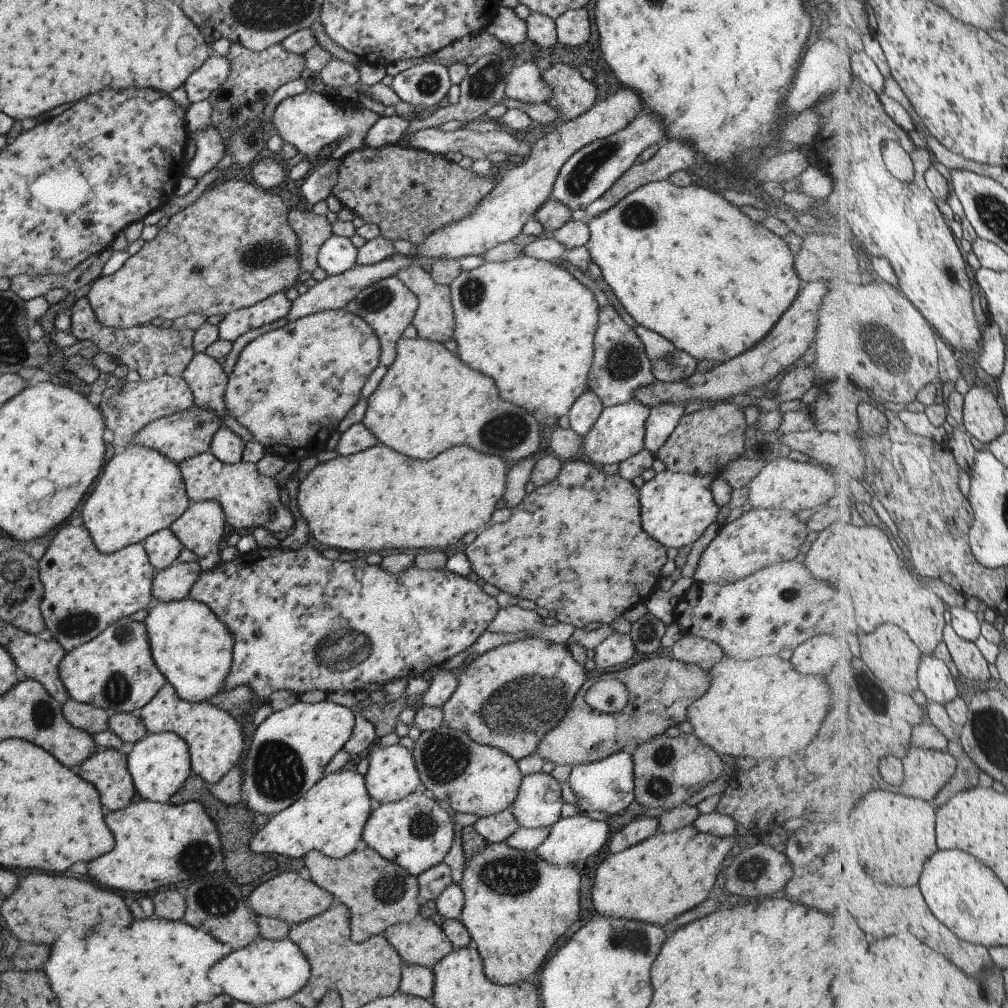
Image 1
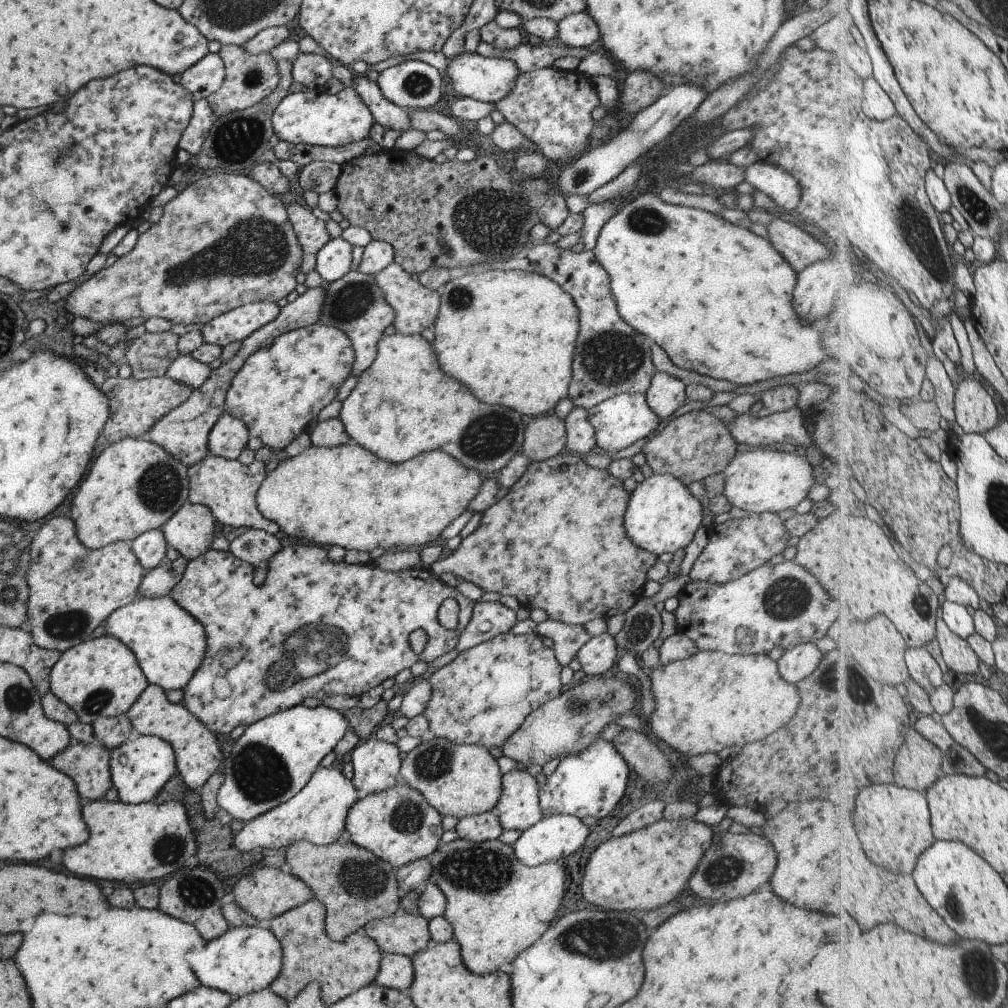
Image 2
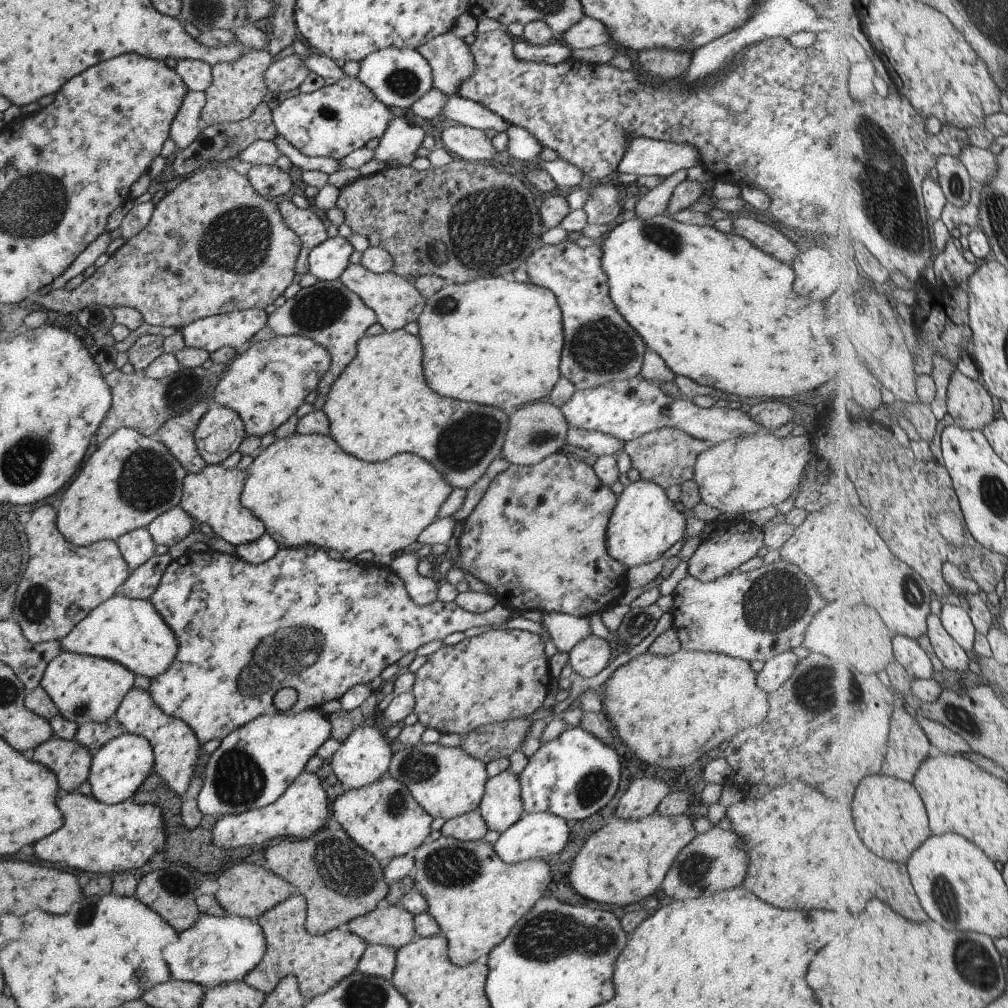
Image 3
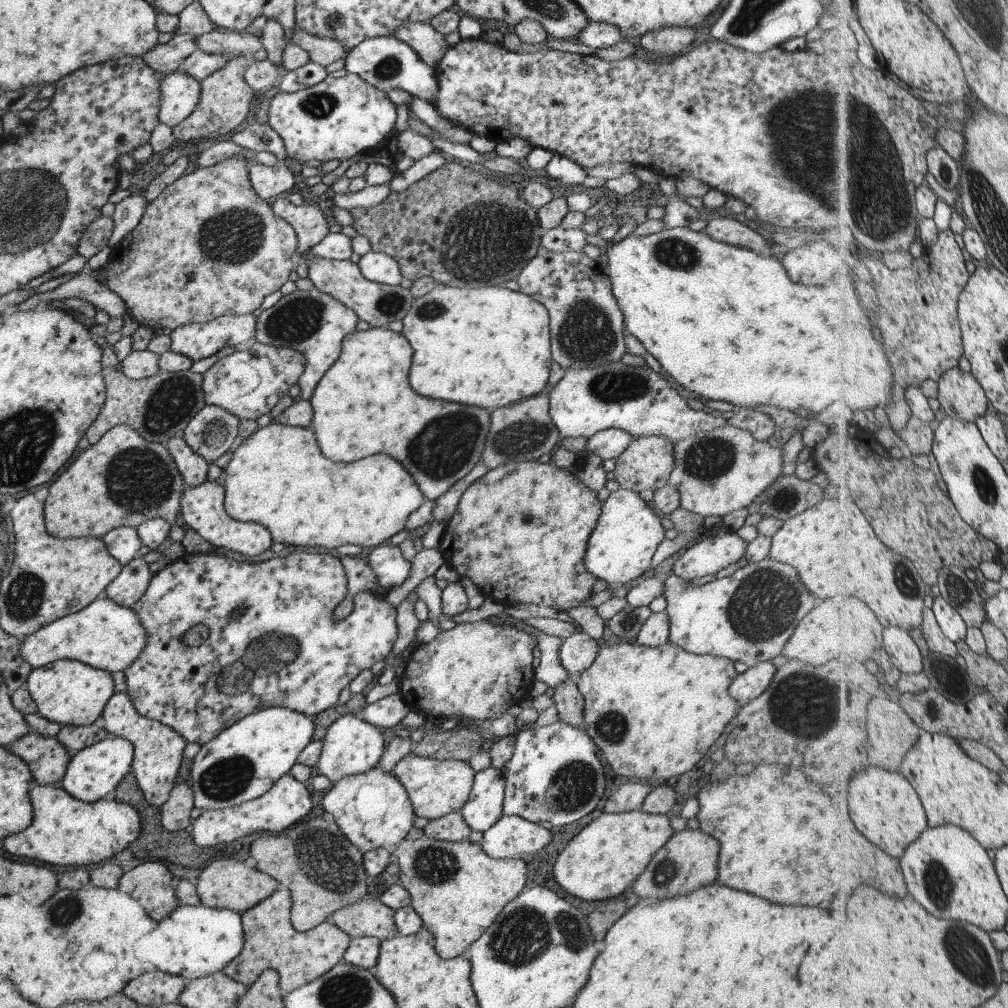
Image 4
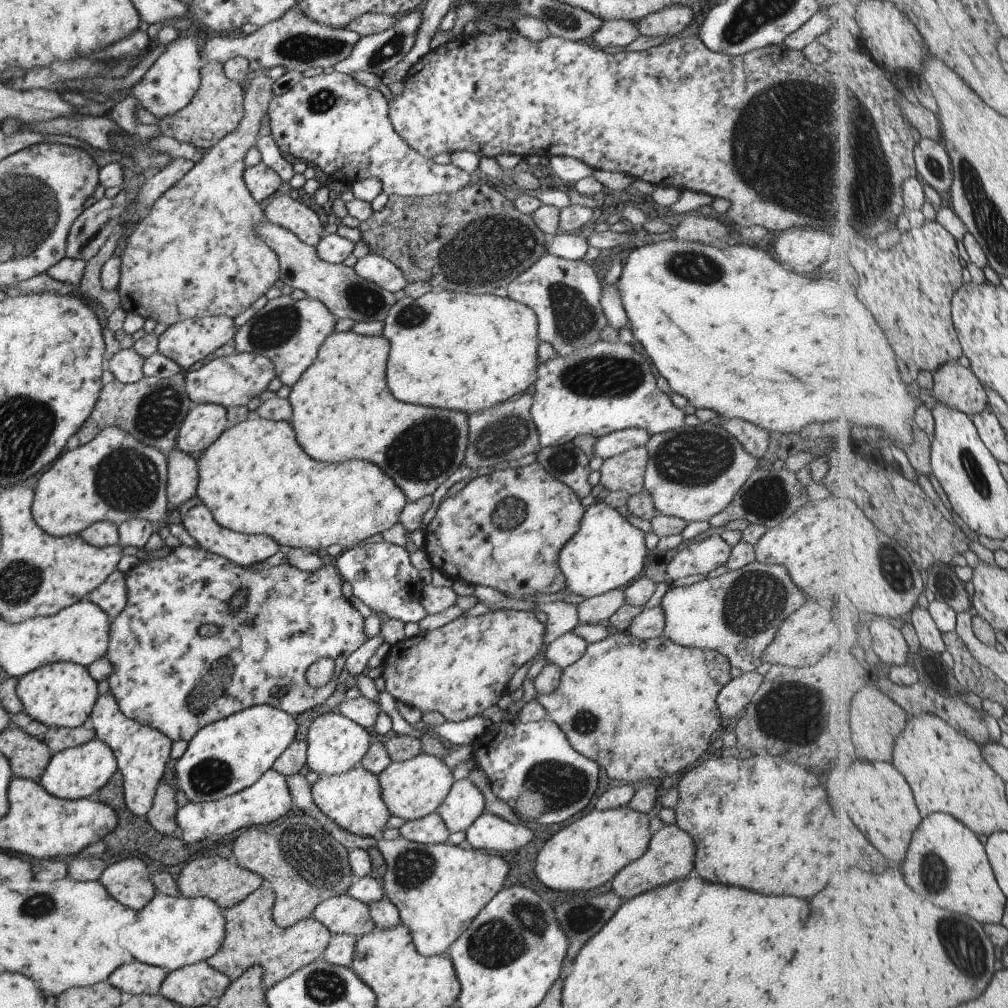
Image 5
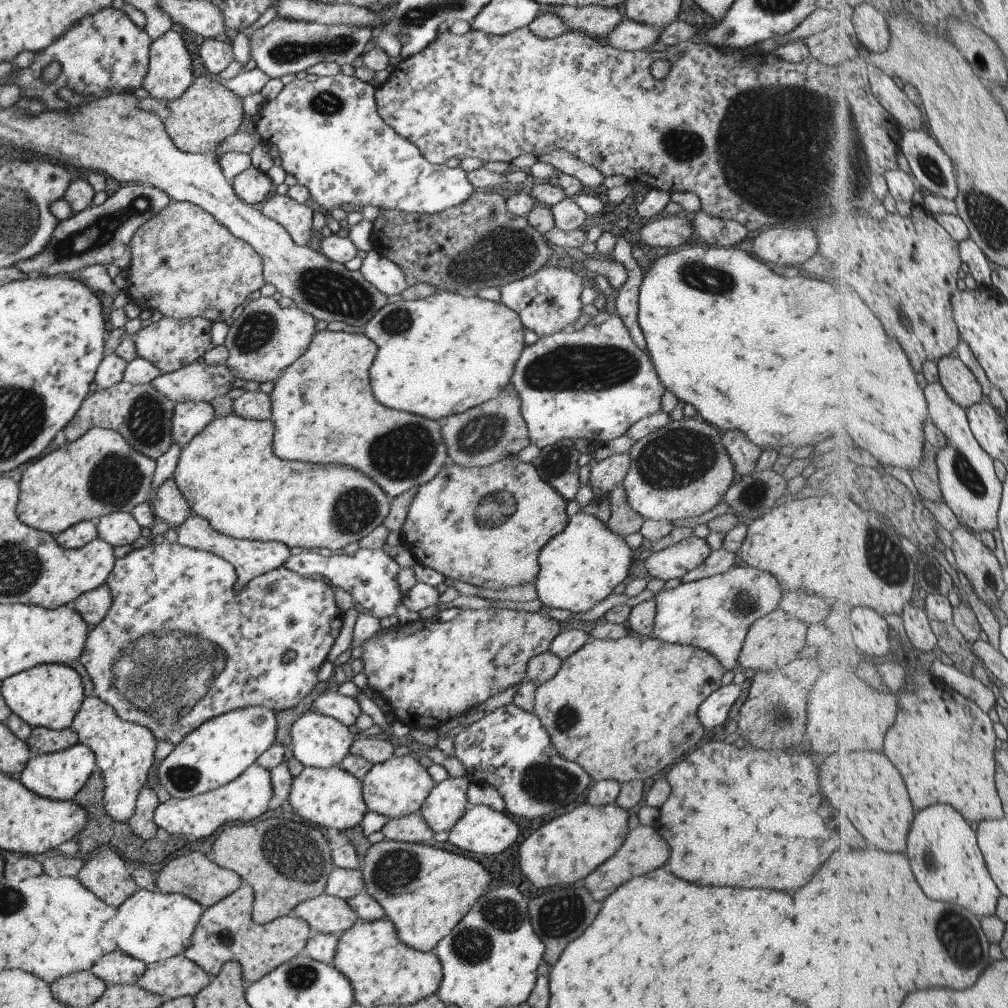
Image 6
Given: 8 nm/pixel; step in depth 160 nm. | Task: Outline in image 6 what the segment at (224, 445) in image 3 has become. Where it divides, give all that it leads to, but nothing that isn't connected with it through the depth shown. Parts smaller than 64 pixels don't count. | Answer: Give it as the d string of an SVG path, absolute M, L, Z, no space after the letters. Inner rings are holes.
M203 401L174 403L171 417L171 442L184 447L199 434L215 417L213 407Z

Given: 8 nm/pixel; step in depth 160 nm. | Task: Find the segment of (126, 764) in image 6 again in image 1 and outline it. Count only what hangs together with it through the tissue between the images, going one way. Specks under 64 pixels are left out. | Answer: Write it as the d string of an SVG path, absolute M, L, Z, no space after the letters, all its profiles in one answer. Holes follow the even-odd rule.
M165 683L157 694L137 712L147 733L174 732L187 744L193 774L214 785L226 772L237 766L243 756L241 723L226 711L207 701L192 703L180 699L175 689Z

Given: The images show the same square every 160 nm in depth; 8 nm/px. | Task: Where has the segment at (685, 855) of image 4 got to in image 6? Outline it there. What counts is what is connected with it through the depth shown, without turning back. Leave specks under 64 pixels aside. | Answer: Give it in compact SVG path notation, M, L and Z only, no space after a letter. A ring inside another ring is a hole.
M654 825L637 826L635 829L628 830L624 836L624 842L617 849L617 852L603 864L600 864L599 867L593 869L580 884L589 890L593 900L601 902L609 896L609 892L613 892L615 888L619 888L624 882L636 876L643 876L643 874L663 866L663 862L667 862L667 860L669 860L669 846L658 833L657 828Z

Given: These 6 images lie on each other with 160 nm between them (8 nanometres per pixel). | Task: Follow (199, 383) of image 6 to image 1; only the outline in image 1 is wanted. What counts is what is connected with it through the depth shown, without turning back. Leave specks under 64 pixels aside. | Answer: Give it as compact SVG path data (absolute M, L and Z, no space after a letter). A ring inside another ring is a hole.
M345 307L333 310L322 310L321 312L289 321L284 326L279 326L279 328L264 332L256 336L253 340L250 340L240 352L240 355L237 356L237 360L232 366L231 372L228 374L224 388L224 405L227 412L229 412L245 430L249 431L252 440L259 442L259 444L265 448L266 452L279 455L286 462L299 461L302 458L314 456L331 443L331 440L337 433L337 424L343 420L345 414L347 414L347 412L351 410L351 407L361 398L359 390L363 388L363 384L365 384L365 380L367 380L371 371L379 365L379 357L380 344L378 338L365 320L355 313L349 312Z

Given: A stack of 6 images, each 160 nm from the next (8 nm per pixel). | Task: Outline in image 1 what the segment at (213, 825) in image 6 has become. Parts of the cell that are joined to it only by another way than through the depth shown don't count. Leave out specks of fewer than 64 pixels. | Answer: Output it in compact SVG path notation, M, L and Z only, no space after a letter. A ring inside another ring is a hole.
M342 768L322 776L301 798L280 810L263 828L255 831L251 850L263 854L283 854L302 858L311 850L331 858L343 858L354 850L371 812L371 802L364 785L364 776Z

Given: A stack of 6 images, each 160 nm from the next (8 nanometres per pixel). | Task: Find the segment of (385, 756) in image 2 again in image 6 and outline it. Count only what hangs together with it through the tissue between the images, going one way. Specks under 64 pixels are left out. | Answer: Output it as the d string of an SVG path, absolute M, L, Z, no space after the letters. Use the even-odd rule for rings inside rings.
M309 710L293 722L290 737L288 752L297 759L297 762L300 762L303 767L328 769L339 766L340 762L349 755L356 733L349 731L348 727L330 716Z

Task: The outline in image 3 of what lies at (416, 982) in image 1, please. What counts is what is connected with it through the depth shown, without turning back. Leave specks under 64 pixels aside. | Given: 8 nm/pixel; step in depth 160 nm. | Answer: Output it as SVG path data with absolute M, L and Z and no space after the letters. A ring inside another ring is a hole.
M366 943L356 970L362 975L379 977L389 981L393 974L395 953L394 948Z

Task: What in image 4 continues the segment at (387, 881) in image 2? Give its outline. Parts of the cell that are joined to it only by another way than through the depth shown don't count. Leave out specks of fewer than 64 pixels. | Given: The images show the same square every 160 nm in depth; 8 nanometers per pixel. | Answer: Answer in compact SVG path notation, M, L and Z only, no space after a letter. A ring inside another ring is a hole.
M328 816L310 820L305 818L280 833L262 832L262 835L250 844L249 852L253 860L257 862L257 869L274 878L279 887L283 886L291 892L293 904L290 910L290 923L299 933L328 920L332 912L367 897L367 885L370 878L363 868L362 854Z

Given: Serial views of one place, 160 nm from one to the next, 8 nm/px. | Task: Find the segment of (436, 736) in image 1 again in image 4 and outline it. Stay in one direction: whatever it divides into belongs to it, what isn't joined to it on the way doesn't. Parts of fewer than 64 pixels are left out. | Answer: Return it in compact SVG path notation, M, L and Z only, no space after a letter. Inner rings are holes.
M413 752L399 759L390 773L403 785L414 815L429 821L460 810L468 799L475 774L467 761L432 759Z

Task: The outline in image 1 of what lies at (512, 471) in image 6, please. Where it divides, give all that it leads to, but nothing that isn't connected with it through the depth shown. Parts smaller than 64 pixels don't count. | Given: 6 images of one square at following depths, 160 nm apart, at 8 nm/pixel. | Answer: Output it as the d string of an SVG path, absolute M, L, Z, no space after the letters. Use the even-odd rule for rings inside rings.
M577 457L562 462L559 474L551 482L526 494L523 504L511 509L509 520L478 531L463 554L469 559L470 567L480 582L482 580L482 583L489 583L493 588L518 598L533 600L537 608L553 610L560 622L578 628L609 624L633 605L644 603L651 596L661 578L660 570L667 562L666 548L653 540L639 524L638 498L639 489L631 481L617 475L606 475L599 467Z

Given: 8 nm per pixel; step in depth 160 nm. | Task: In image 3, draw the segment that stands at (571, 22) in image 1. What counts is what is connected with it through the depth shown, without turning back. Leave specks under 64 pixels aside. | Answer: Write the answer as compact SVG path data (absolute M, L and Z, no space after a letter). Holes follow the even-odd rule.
M581 17L579 22L572 24L563 34L563 43L572 49L588 49L597 45L605 45L609 36L604 26L597 19Z

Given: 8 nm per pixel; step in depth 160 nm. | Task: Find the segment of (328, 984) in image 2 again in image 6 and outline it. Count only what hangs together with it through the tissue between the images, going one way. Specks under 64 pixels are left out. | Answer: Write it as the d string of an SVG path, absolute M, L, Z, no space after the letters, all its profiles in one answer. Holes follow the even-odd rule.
M243 882L235 892L204 909L192 934L192 943L183 955L211 977L214 977L225 963L238 962L242 970L242 982L249 986L285 961L297 954L303 954L305 943L312 933L308 924L290 914L265 924L256 924L251 916L253 899L253 889Z

